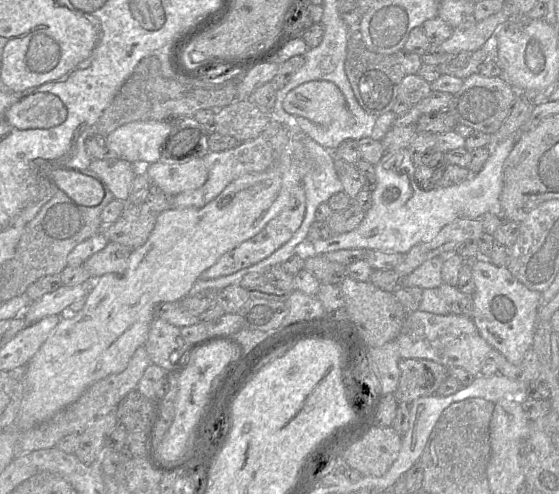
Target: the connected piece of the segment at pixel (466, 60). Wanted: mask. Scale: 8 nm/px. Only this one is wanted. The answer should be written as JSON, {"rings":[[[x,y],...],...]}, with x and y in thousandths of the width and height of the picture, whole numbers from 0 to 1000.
{"rings":[[[887,67],[855,101],[803,109],[801,119],[785,134],[789,152],[805,152],[825,160],[855,146],[860,130],[873,119],[887,121]]]}

